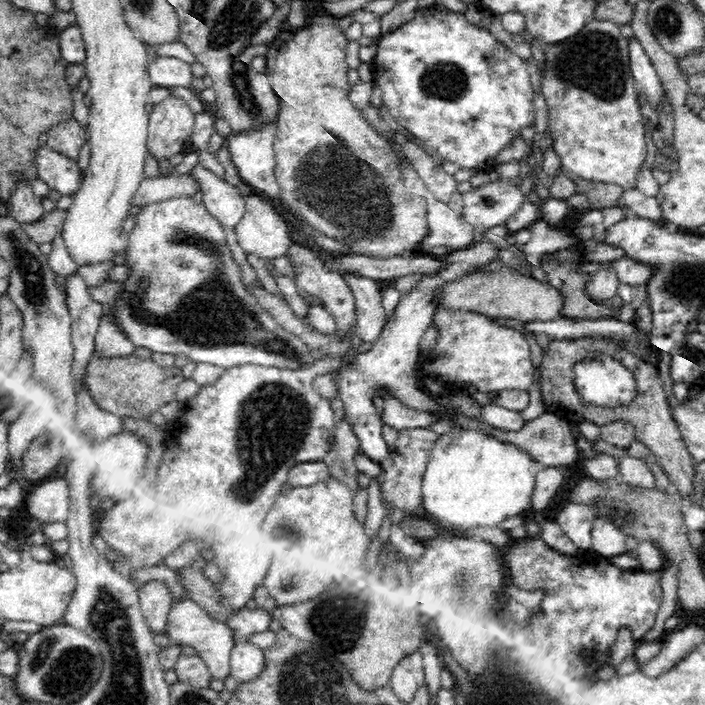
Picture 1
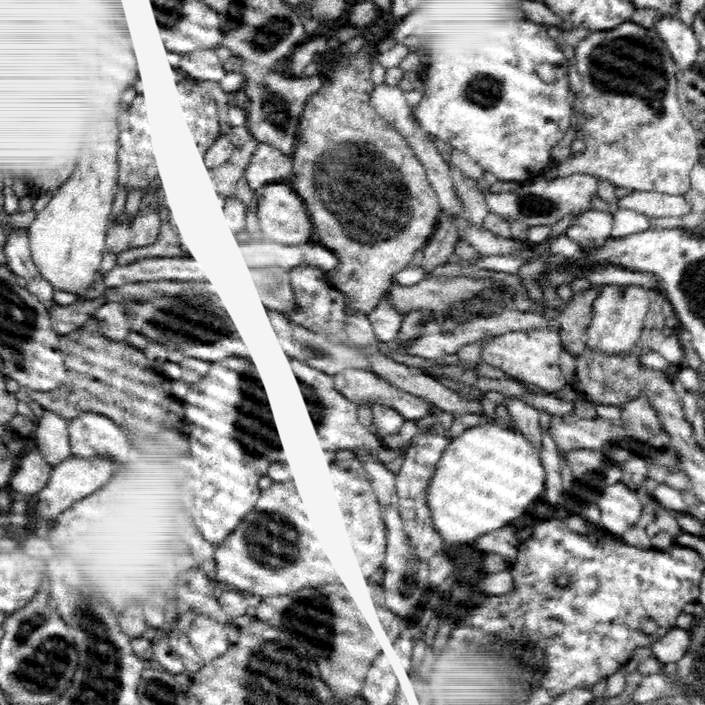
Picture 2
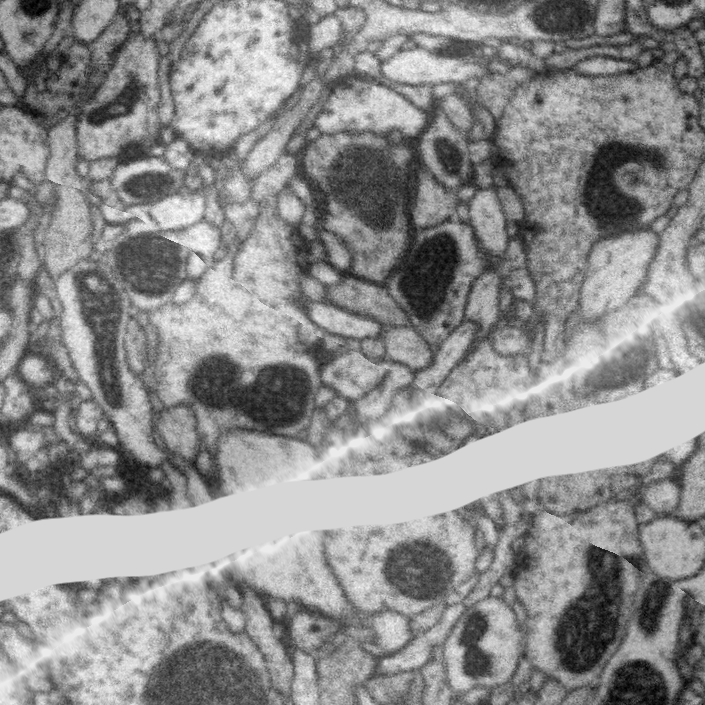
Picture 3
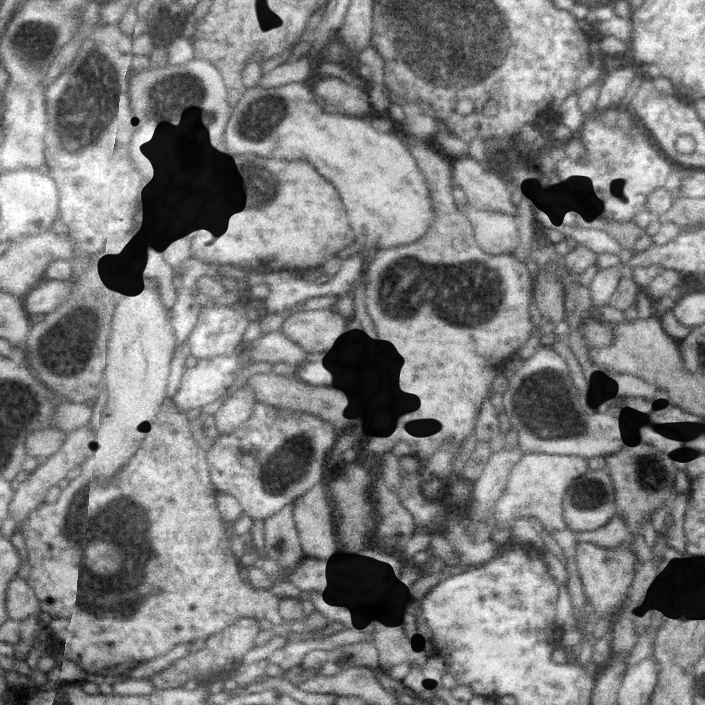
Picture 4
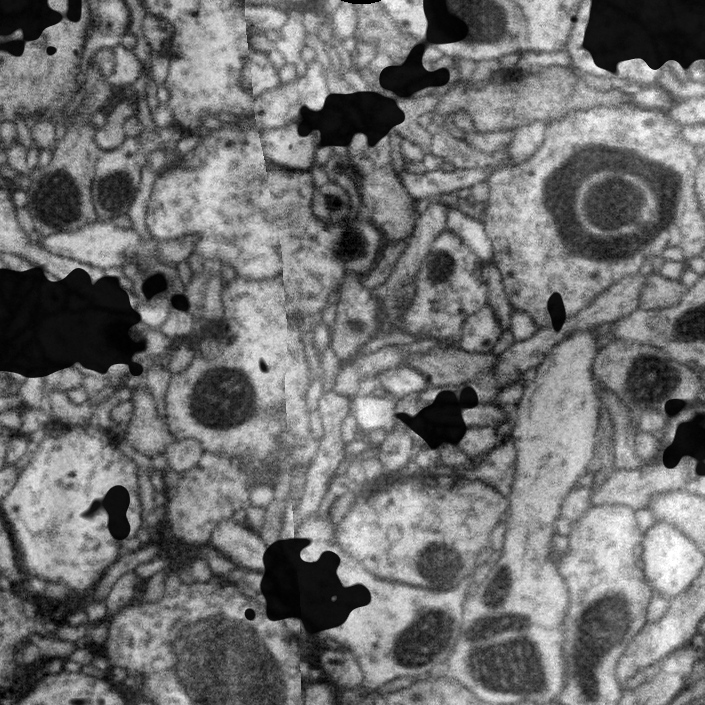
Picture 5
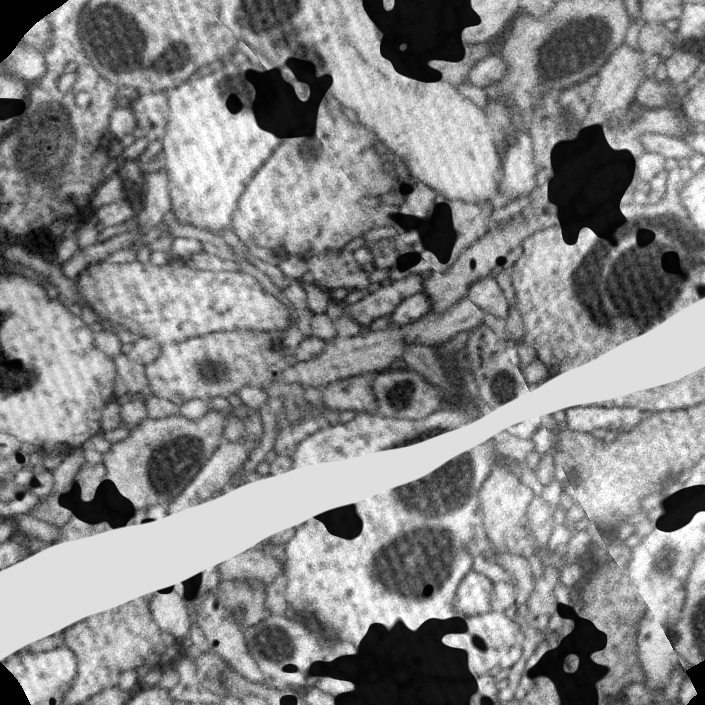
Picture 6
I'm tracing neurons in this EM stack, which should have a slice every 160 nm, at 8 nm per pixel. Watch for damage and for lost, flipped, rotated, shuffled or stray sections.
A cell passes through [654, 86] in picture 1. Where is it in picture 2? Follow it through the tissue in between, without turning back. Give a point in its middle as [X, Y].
[679, 36]

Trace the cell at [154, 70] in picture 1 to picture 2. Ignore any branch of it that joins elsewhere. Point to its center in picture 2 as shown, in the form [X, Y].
[200, 66]

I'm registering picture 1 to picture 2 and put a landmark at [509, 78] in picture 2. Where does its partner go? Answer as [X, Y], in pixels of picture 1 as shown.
[467, 72]

